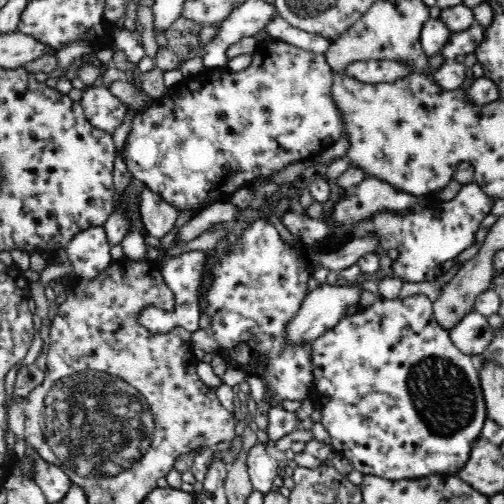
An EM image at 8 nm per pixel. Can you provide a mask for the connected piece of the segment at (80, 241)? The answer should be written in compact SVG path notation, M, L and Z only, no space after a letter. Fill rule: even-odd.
M103 226L80 231L65 248L76 279L93 279L111 263L110 243Z

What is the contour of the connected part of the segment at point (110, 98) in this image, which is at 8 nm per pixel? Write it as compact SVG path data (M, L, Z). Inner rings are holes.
M107 87L84 89L79 103L94 127L112 134L127 111L126 105Z

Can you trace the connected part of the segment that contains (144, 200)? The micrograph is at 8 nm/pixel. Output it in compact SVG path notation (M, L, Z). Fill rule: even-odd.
M146 186L140 198L139 211L145 230L148 231L150 241L158 242L174 228L178 210L172 203L166 202Z

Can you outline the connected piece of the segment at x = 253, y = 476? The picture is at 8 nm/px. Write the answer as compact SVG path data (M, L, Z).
M263 444L250 448L247 455L247 466L253 490L268 495L274 488L274 478L281 474L282 464L272 457L271 451Z

